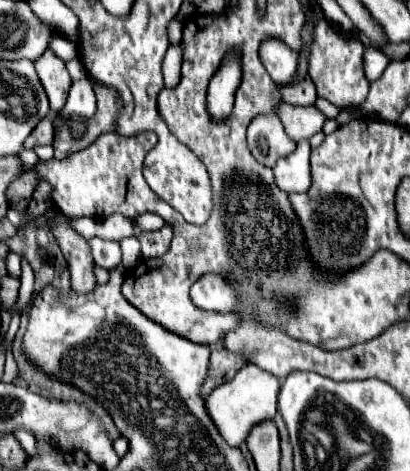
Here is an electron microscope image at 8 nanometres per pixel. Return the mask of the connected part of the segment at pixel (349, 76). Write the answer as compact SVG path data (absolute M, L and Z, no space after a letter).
M325 18L317 20L313 28L313 40L309 44L309 60L307 60L307 70L309 76L313 78L317 96L333 102L343 110L361 106L369 90L369 80L363 72L363 52L365 48L359 38L345 38Z

